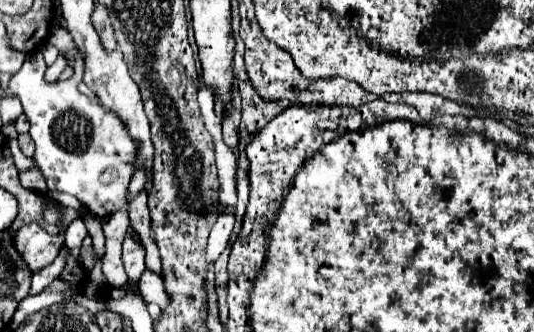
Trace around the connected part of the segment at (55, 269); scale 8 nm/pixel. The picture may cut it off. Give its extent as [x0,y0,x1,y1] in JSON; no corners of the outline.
[29,249,67,295]

